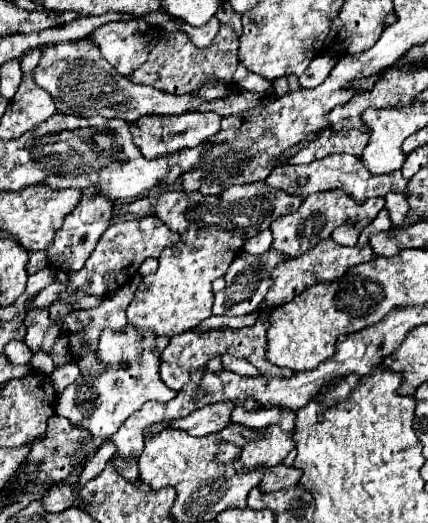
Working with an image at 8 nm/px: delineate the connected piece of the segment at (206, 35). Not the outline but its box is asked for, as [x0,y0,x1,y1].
[174,16,220,48]

